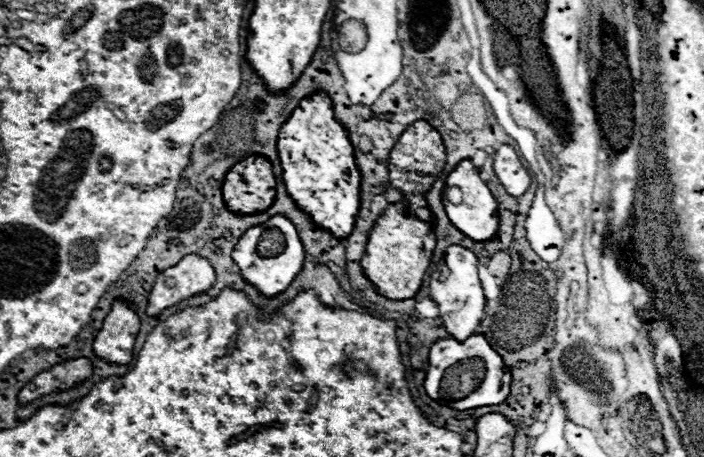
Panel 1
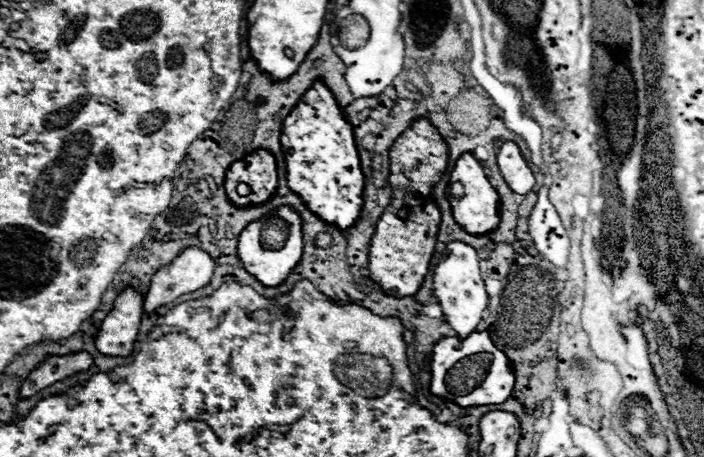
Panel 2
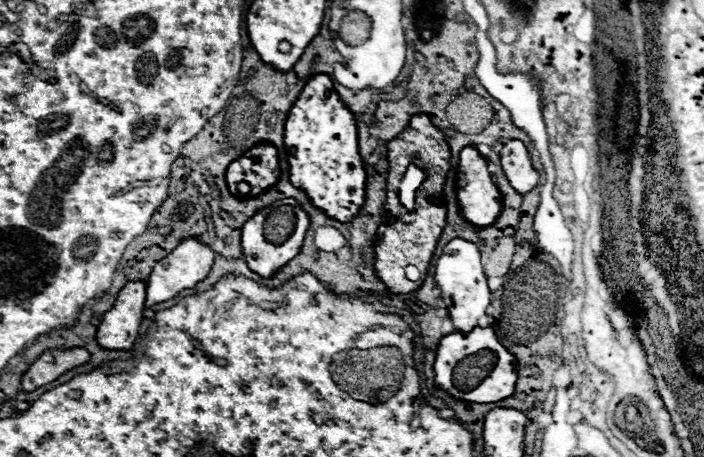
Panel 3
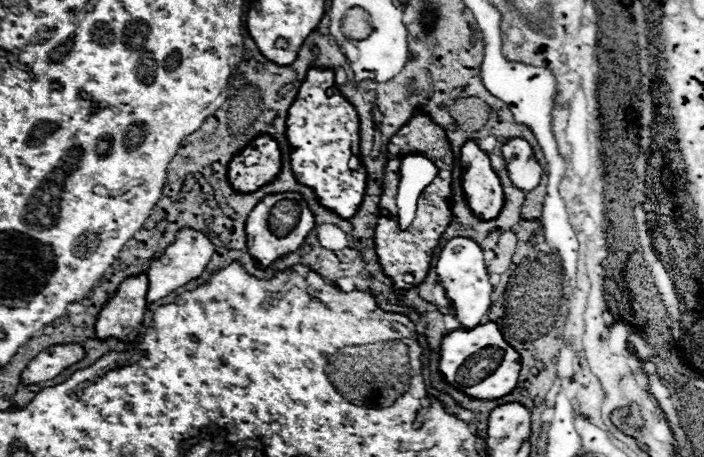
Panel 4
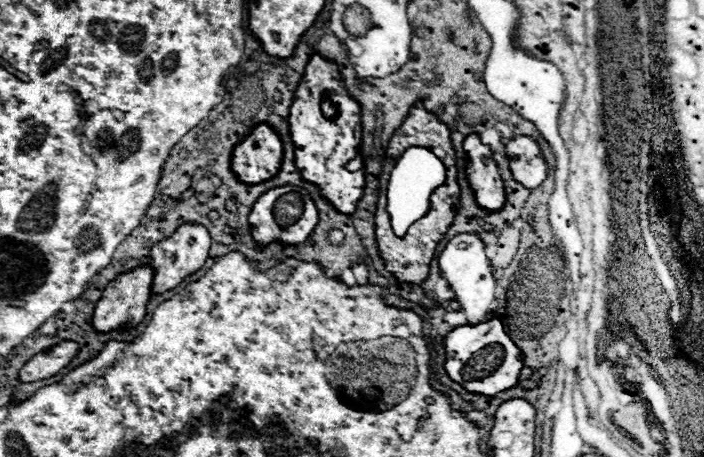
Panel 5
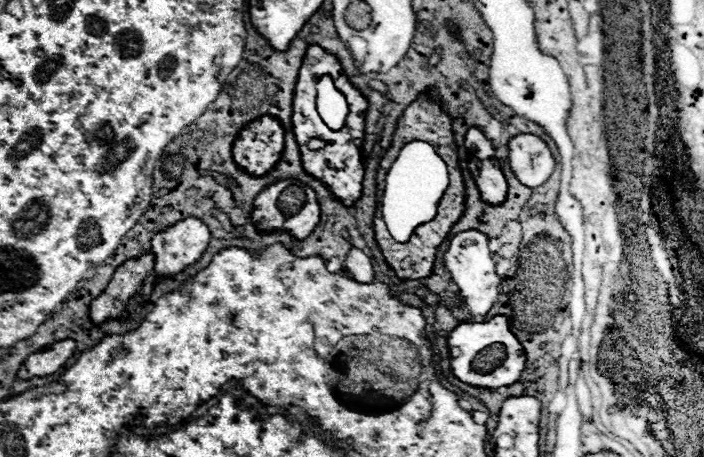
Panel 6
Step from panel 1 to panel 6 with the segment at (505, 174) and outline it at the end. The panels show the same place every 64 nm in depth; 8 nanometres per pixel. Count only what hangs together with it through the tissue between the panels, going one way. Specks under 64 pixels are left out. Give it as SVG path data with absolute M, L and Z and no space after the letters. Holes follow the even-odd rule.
M518 134L508 142L508 150L512 172L528 188L544 184L556 168L552 150L540 136Z

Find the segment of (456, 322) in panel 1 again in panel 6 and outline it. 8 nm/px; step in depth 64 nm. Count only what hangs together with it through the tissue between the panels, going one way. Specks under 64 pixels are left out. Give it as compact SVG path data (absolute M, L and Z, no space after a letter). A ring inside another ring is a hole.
M466 230L466 232L456 234L450 242L444 264L450 270L452 280L458 284L458 290L460 290L464 302L468 304L470 314L474 318L488 314L488 310L494 306L494 302L498 300L498 294L500 294L498 292L500 276L496 274L496 264L492 260L490 248L488 248L488 236L478 230Z

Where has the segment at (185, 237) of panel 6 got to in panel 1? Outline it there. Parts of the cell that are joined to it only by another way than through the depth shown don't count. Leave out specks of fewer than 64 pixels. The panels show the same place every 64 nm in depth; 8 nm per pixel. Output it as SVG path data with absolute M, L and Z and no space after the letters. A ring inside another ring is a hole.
M184 256L174 268L166 268L156 276L146 314L154 316L160 310L178 304L180 300L206 292L216 280L212 264L202 256Z

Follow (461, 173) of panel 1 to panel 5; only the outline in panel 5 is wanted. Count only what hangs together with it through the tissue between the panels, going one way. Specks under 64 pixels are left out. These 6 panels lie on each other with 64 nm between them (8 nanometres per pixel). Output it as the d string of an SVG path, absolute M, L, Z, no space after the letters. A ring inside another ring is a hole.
M468 134L464 140L464 152L468 156L466 174L476 202L486 210L500 210L506 200L506 190L504 180L498 174L498 166L492 158L492 150L482 144L478 134Z

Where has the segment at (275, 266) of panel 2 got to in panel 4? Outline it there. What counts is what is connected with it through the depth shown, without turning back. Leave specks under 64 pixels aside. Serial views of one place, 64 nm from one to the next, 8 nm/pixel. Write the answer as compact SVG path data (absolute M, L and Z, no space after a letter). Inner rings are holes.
M282 192L282 194L270 194L266 198L262 198L256 206L254 212L250 212L248 220L246 220L246 238L248 238L248 252L262 264L268 266L272 264L278 256L284 256L288 252L294 252L300 248L300 244L304 242L304 238L310 234L310 230L316 226L314 222L314 214L308 208L306 200L304 200L304 210L300 214L300 222L298 226L286 234L284 238L278 238L276 234L270 232L268 226L268 216L270 216L270 208L282 200L290 196L290 192Z

